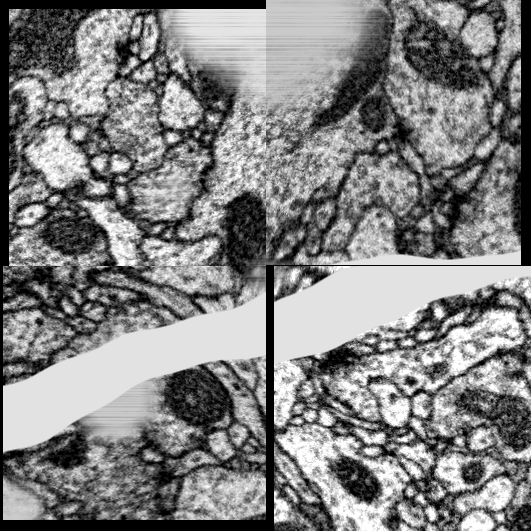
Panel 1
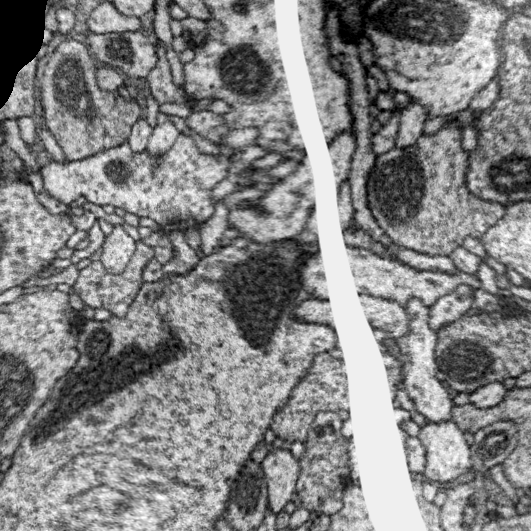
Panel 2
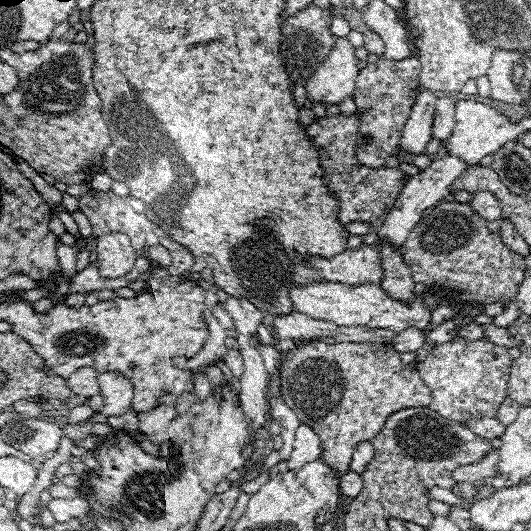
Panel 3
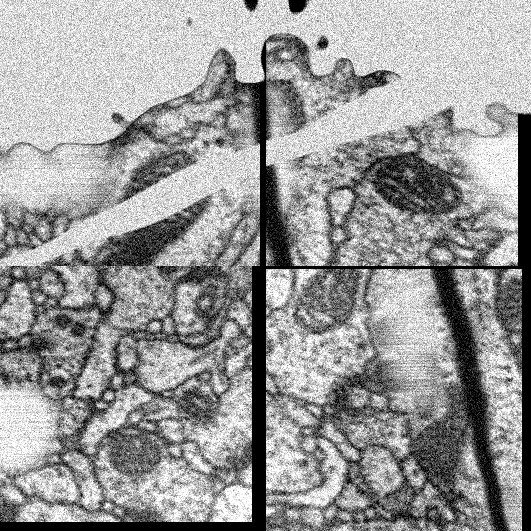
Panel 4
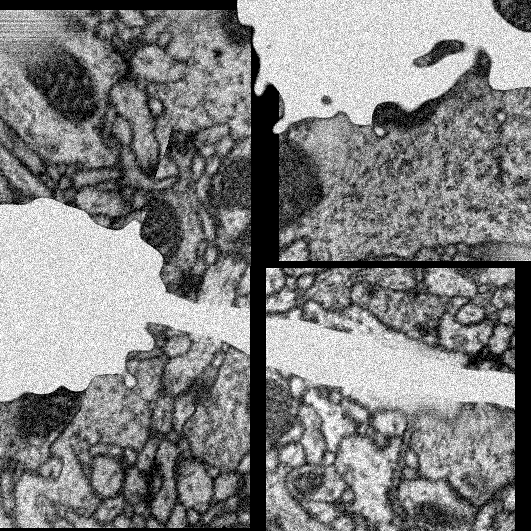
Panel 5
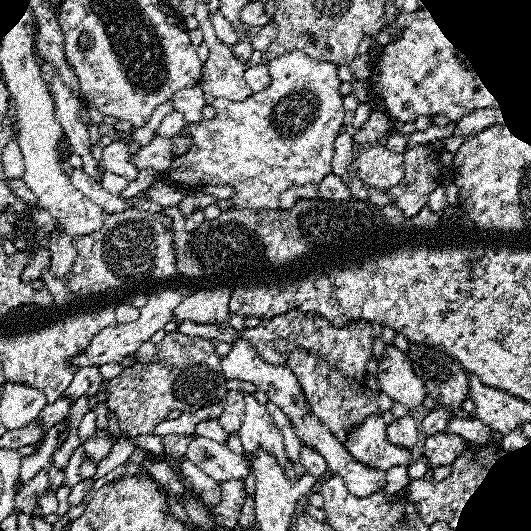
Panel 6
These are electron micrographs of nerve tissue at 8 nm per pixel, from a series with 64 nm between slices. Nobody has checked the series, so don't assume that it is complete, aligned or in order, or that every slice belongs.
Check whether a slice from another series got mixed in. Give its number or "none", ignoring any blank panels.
none

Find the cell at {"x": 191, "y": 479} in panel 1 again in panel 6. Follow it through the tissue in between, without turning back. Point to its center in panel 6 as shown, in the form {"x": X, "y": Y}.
{"x": 12, "y": 162}

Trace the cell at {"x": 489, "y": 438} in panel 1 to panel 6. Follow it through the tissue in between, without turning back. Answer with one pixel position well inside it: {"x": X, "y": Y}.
{"x": 252, "y": 14}

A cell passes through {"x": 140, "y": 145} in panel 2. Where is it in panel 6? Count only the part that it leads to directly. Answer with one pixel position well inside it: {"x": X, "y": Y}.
{"x": 256, "y": 78}

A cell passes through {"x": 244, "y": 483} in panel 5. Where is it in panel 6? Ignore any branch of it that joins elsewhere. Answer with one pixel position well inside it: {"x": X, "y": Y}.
{"x": 175, "y": 447}

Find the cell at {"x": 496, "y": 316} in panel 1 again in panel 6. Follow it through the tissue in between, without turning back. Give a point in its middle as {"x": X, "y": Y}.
{"x": 255, "y": 147}

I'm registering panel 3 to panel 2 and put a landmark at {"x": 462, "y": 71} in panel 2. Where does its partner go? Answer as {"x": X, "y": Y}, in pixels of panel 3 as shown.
{"x": 317, "y": 498}

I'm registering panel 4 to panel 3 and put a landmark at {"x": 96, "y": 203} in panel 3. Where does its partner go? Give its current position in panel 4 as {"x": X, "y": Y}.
{"x": 352, "y": 419}

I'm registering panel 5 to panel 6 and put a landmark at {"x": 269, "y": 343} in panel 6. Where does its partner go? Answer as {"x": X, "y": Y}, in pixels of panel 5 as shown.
{"x": 331, "y": 293}

